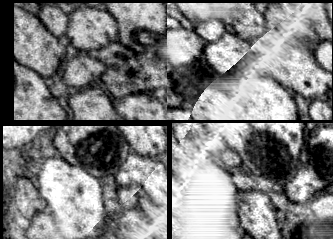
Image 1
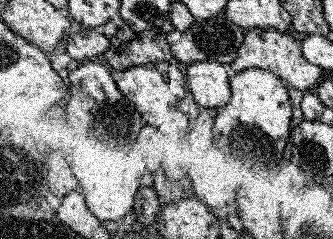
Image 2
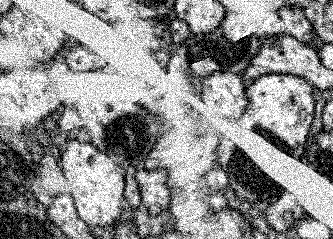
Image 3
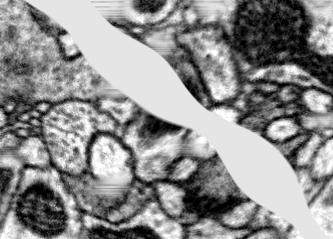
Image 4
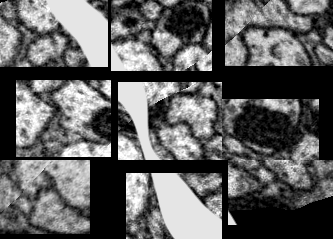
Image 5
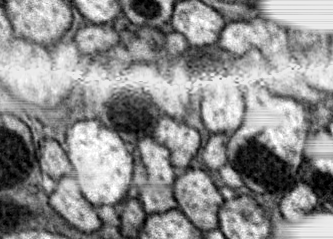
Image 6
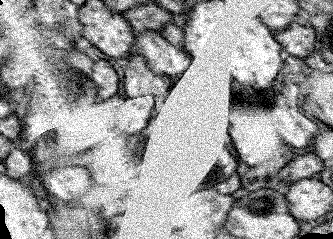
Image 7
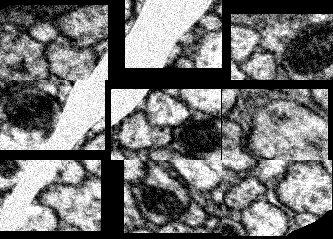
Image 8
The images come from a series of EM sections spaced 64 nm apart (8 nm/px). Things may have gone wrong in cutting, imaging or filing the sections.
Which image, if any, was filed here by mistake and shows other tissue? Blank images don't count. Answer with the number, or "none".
4

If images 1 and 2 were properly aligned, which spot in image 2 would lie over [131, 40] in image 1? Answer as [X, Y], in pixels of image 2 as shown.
[134, 15]

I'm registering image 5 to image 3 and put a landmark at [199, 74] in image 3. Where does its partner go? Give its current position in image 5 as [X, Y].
[166, 53]

